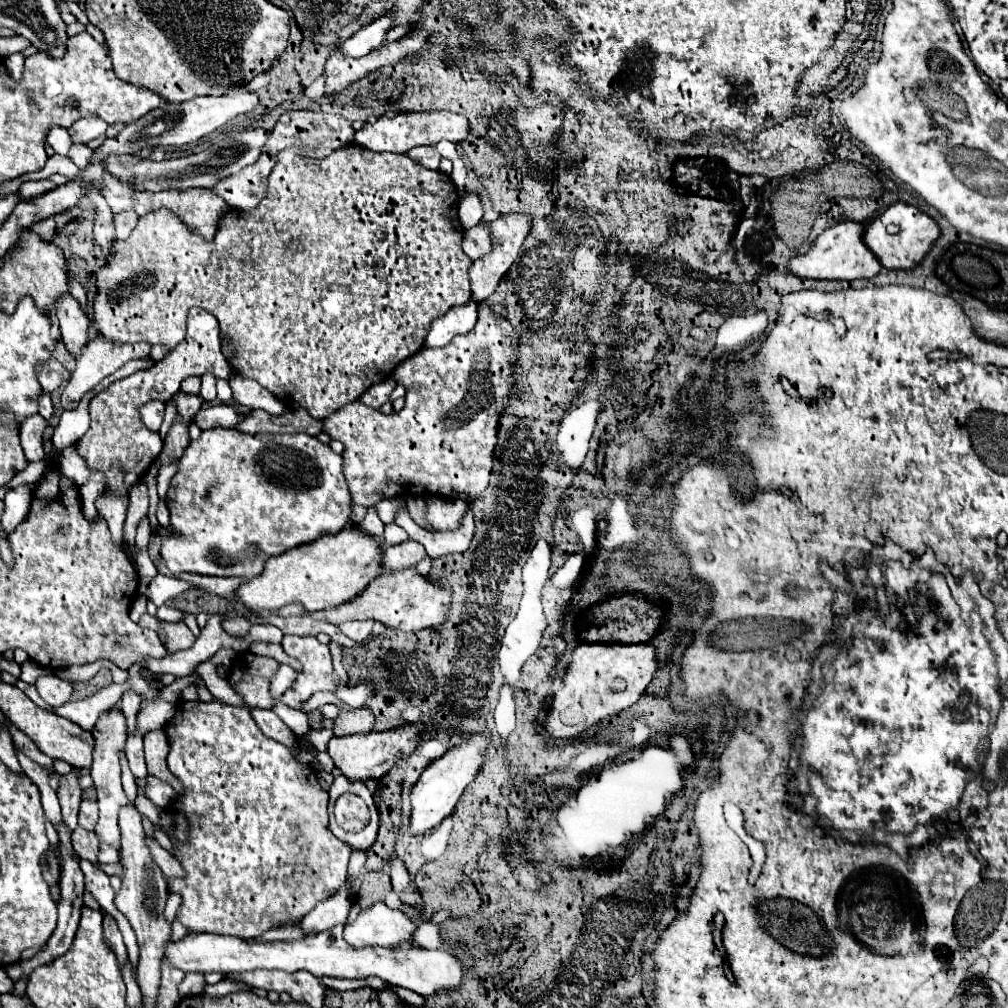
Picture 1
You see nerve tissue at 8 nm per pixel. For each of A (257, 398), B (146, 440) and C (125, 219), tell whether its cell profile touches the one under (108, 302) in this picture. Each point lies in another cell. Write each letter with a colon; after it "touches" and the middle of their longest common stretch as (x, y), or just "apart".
A: touches (262, 386)
B: touches (219, 332)
C: touches (130, 231)

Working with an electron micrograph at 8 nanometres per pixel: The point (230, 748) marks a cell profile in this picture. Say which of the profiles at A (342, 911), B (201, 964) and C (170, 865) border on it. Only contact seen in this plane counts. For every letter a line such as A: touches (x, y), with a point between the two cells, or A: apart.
A: touches (324, 900)
B: touches (222, 934)
C: touches (180, 866)

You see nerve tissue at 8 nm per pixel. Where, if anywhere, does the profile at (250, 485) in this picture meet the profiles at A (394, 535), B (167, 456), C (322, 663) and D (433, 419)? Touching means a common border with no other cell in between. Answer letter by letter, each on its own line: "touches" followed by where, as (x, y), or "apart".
A: apart
B: touches (183, 450)
C: apart
D: touches (345, 480)

